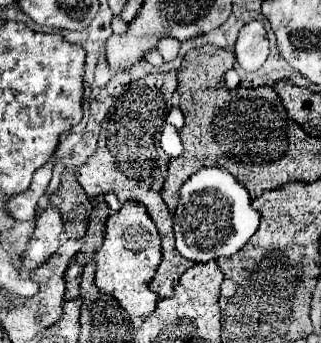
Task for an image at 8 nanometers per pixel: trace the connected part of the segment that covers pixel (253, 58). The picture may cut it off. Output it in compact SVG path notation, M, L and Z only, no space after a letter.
M251 21L239 31L235 53L237 53L239 65L245 71L257 71L267 61L269 41L261 21Z

